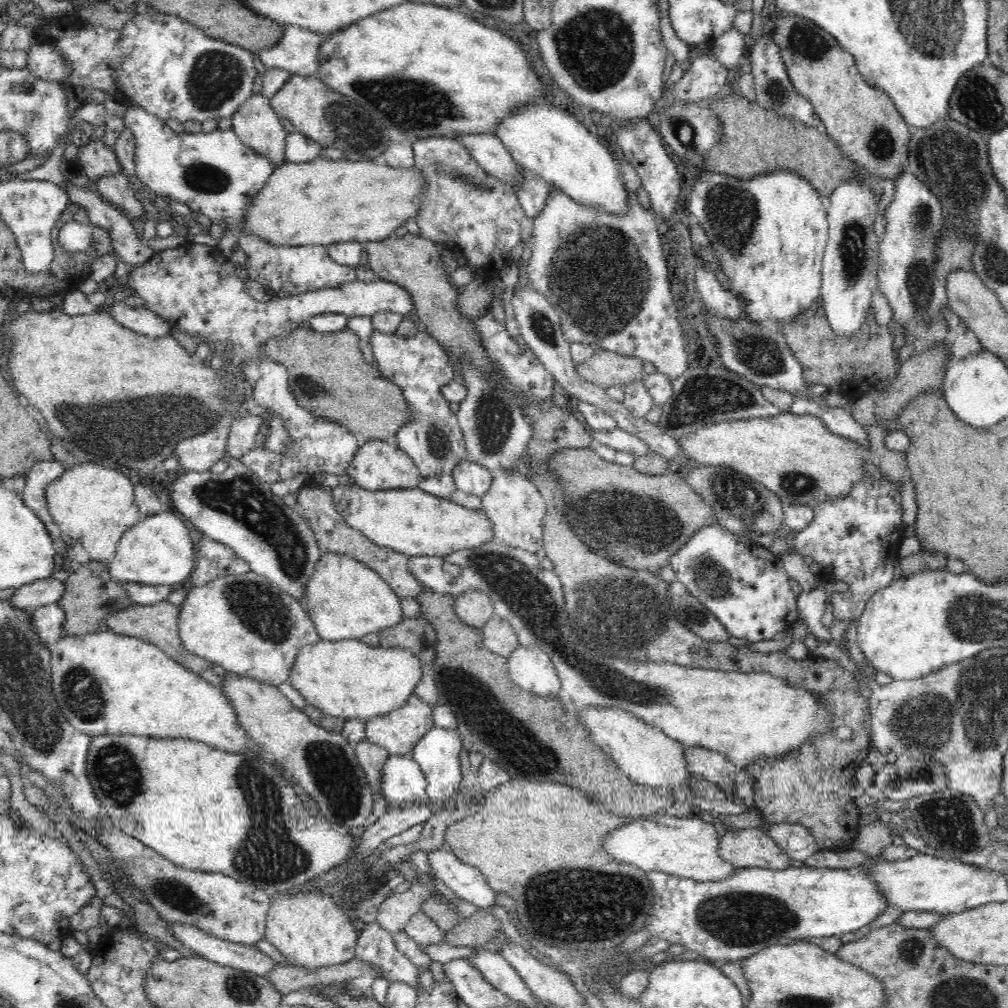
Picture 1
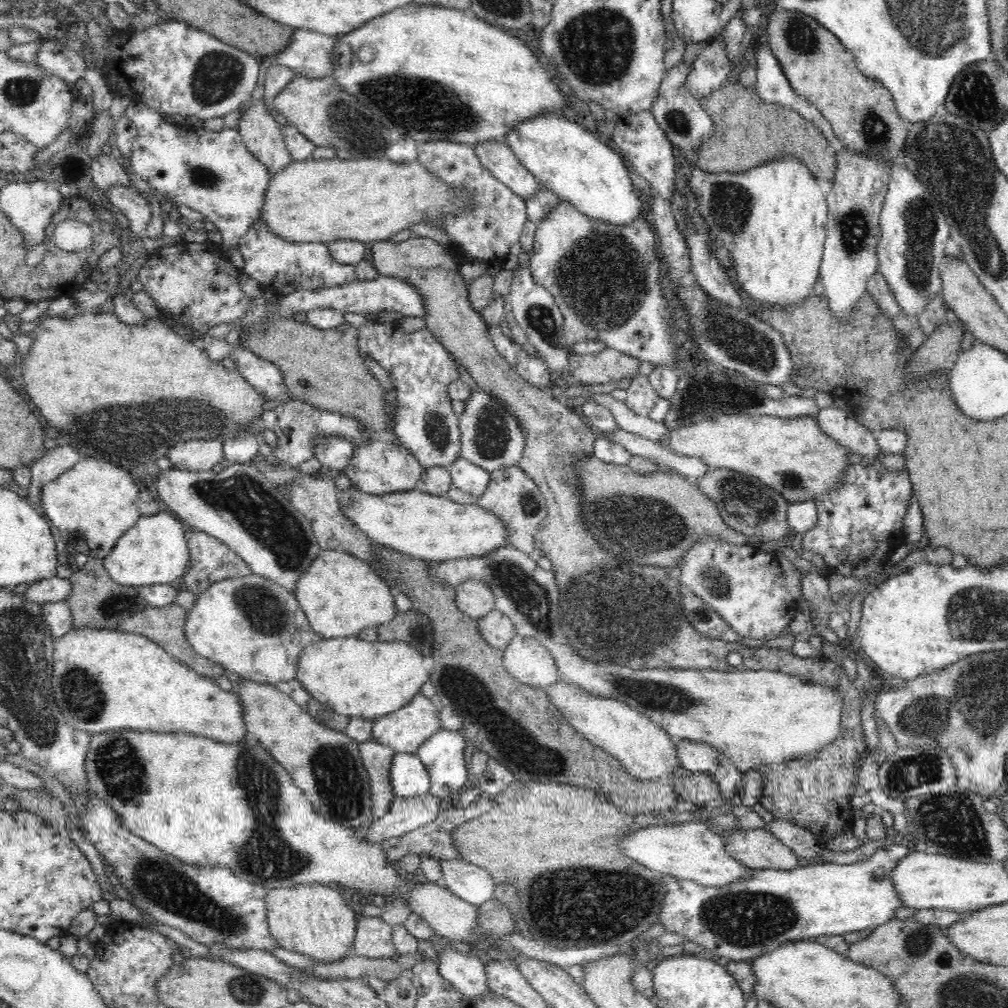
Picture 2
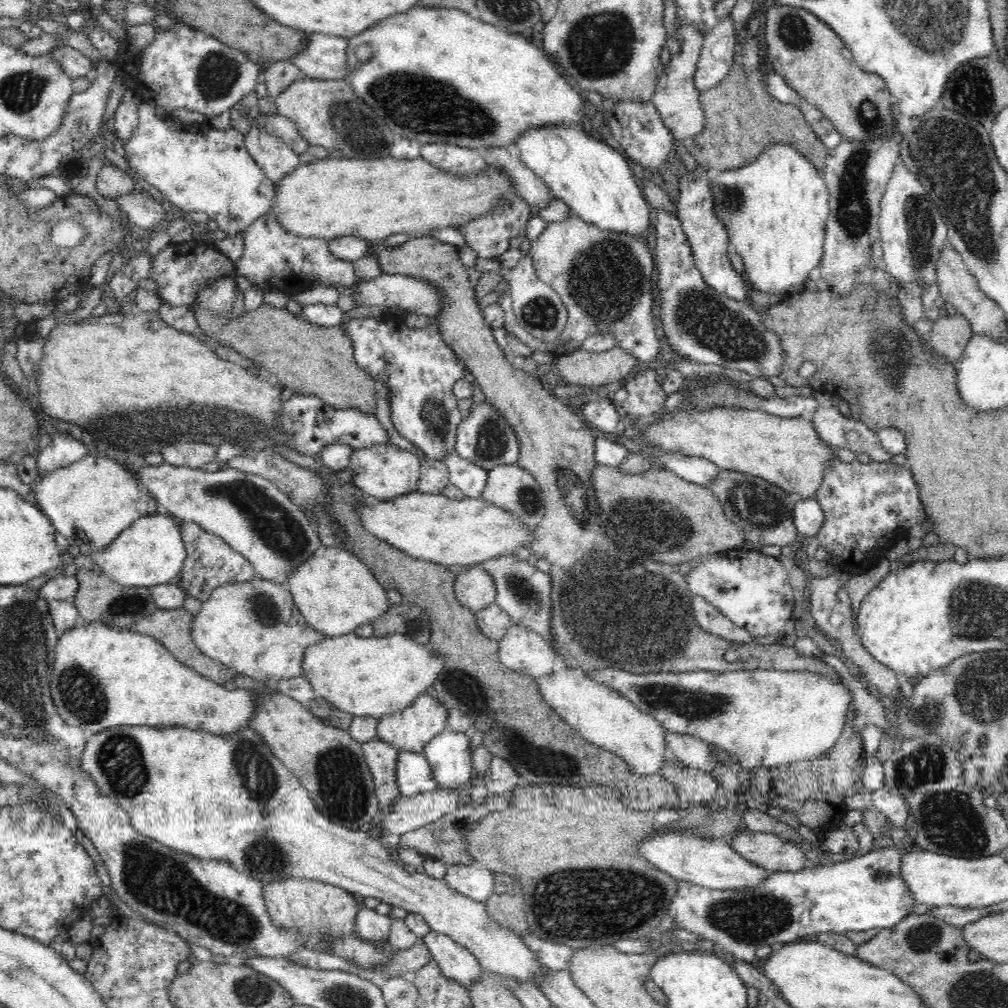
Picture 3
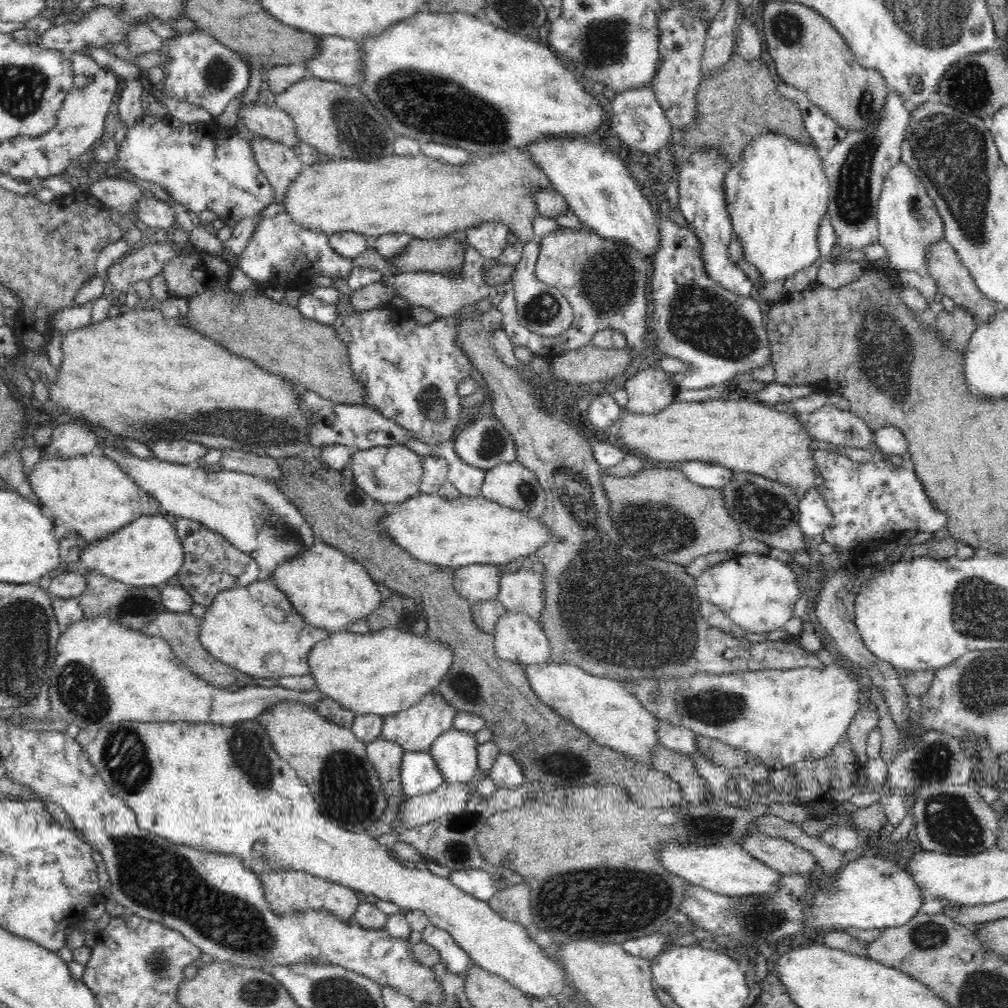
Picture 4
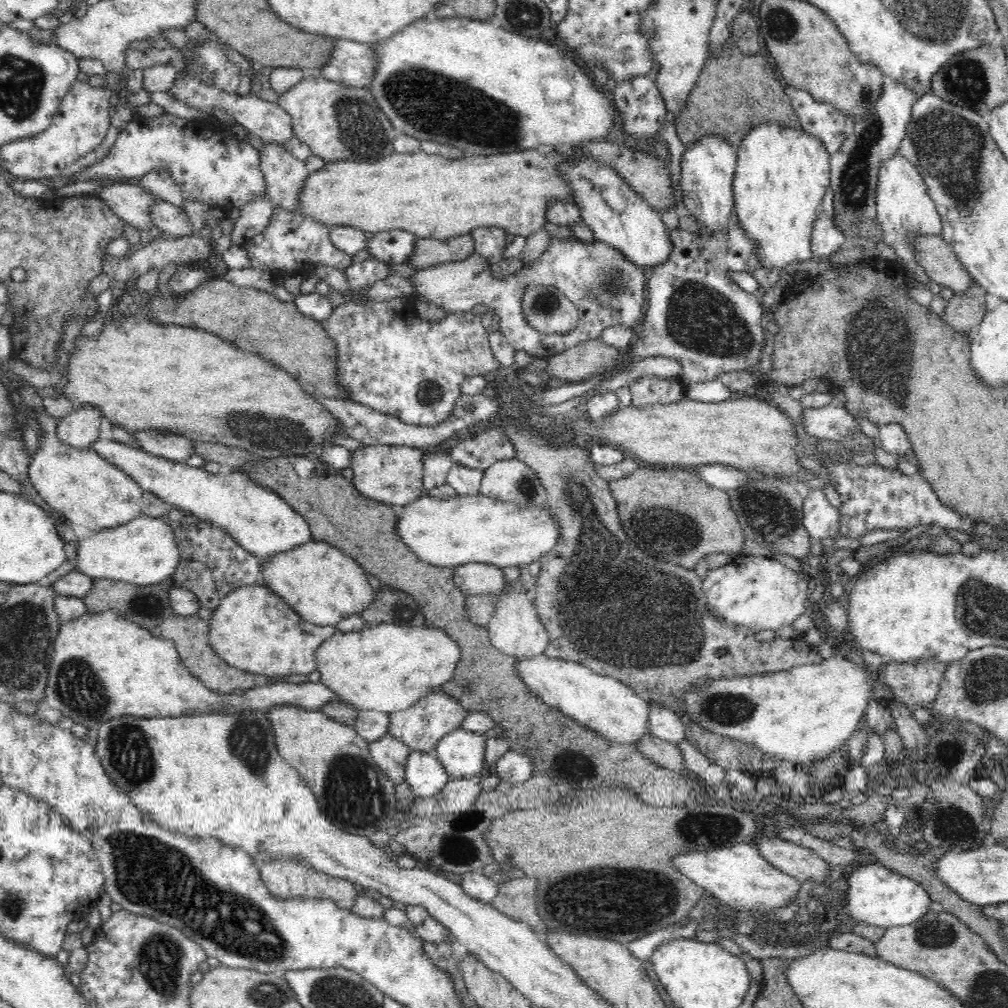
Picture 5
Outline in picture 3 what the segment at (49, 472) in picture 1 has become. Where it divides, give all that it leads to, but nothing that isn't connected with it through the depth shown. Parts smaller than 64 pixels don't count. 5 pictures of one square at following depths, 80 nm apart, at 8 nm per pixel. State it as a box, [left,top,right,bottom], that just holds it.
[36,432,90,474]

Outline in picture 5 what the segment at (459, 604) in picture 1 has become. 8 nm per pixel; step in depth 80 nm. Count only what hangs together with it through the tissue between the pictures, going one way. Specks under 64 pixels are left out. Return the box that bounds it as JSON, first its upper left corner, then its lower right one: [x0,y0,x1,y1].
[453,562,507,595]

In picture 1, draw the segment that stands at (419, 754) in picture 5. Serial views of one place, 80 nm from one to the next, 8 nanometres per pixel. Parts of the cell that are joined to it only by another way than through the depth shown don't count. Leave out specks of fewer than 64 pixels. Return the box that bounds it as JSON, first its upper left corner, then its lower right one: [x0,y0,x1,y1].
[382,755,427,805]

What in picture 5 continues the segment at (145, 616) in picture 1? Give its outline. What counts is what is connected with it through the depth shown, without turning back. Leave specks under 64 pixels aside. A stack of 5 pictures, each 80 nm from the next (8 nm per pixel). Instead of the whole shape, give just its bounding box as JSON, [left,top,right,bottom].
[151,614,283,694]

